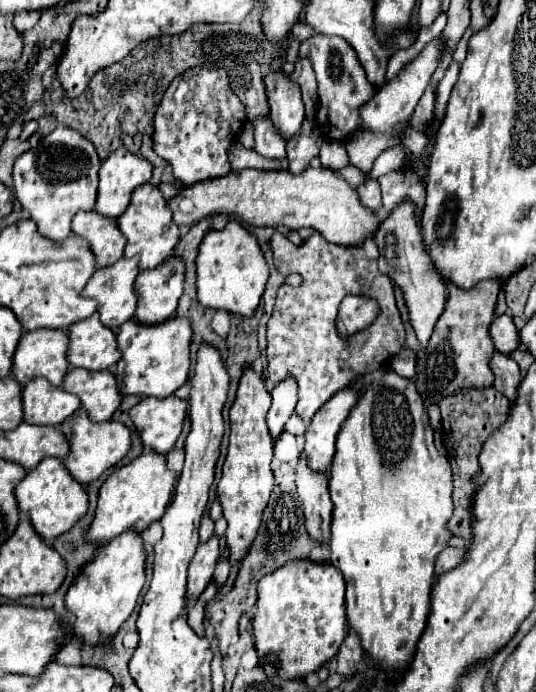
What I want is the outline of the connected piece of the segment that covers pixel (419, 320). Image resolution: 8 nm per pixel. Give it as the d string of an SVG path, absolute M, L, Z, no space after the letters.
M410 199L398 203L394 211L378 225L374 241L378 243L380 251L380 271L384 275L390 275L390 279L404 291L406 305L410 311L410 323L416 331L418 341L422 343L422 347L426 347L438 317L444 313L448 289L446 283L436 275L430 259L426 259L426 251L422 251L420 227L414 215L414 203Z

